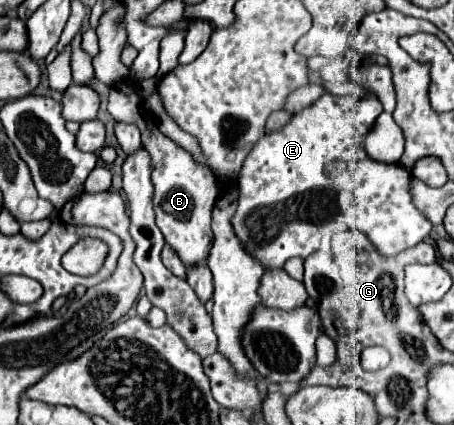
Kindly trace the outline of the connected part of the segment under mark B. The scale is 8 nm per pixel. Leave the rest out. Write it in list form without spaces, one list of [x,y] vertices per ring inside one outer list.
[[[132,77],[116,83],[110,93],[108,111],[110,115],[120,123],[132,123],[142,133],[144,149],[152,157],[152,183],[154,183],[154,211],[156,211],[156,225],[162,231],[166,243],[178,253],[180,261],[186,267],[200,265],[208,259],[214,233],[212,233],[212,209],[216,203],[216,197],[220,193],[218,179],[210,173],[206,165],[200,165],[190,151],[174,143],[170,137],[158,131],[152,117],[142,109],[142,101],[136,95],[138,85]]]

